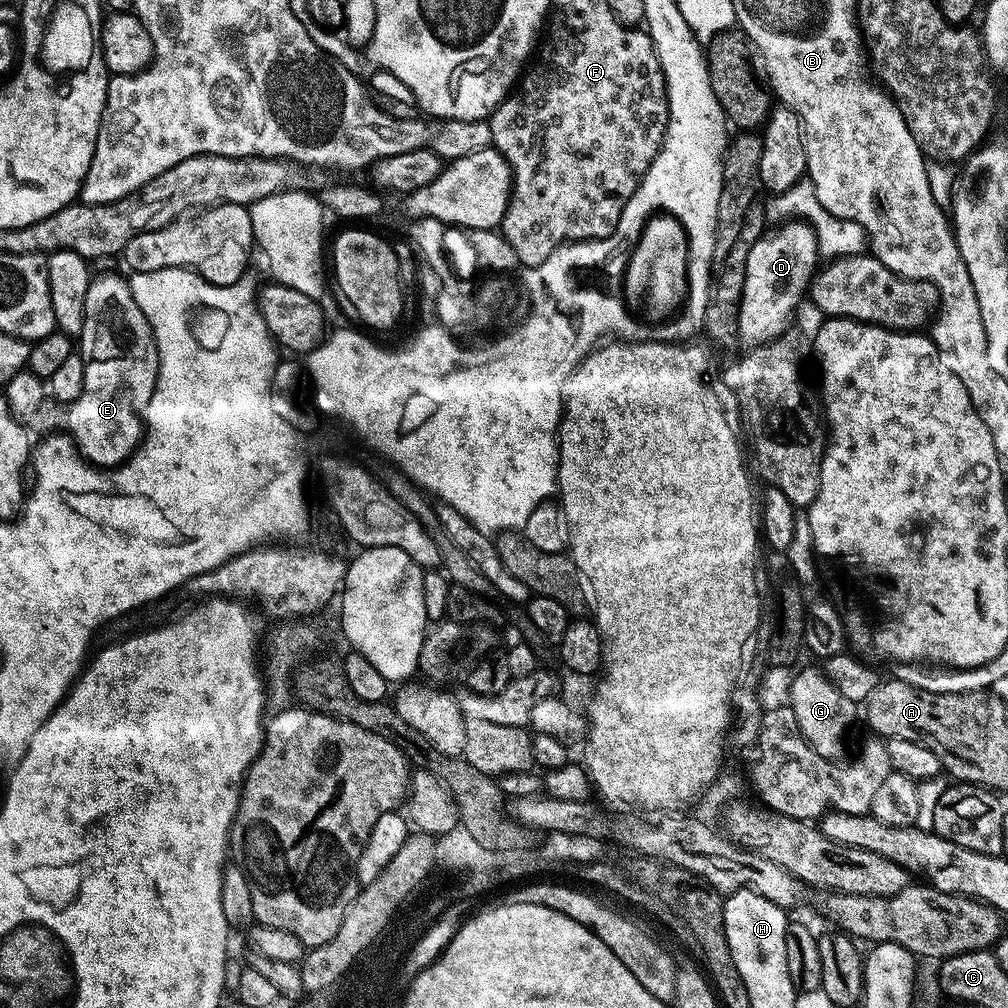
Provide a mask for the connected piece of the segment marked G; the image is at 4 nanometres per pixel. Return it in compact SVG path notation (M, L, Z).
M818 667L804 668L795 673L793 685L790 686L790 707L806 743L823 756L839 757L844 739L848 736L848 727L855 722L856 716L858 720L858 704L840 694L836 684Z

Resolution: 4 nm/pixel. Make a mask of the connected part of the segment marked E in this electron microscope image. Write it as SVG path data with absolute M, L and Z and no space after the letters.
M100 276L93 279L90 290L86 290L86 322L78 337L78 355L84 359L86 378L82 394L67 405L69 426L67 431L74 441L79 453L89 465L101 470L111 470L128 460L145 437L145 422L142 414L154 394L155 382L160 369L160 352L156 349L156 339L146 314L138 310L134 294L127 279L120 276Z

